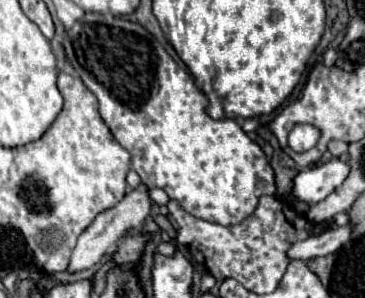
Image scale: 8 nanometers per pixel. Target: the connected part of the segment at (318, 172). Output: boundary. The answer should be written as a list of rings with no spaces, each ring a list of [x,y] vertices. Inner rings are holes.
[[[333,158],[331,162],[301,170],[293,180],[293,194],[303,202],[315,204],[339,188],[345,182],[345,176],[349,176],[349,164]]]

